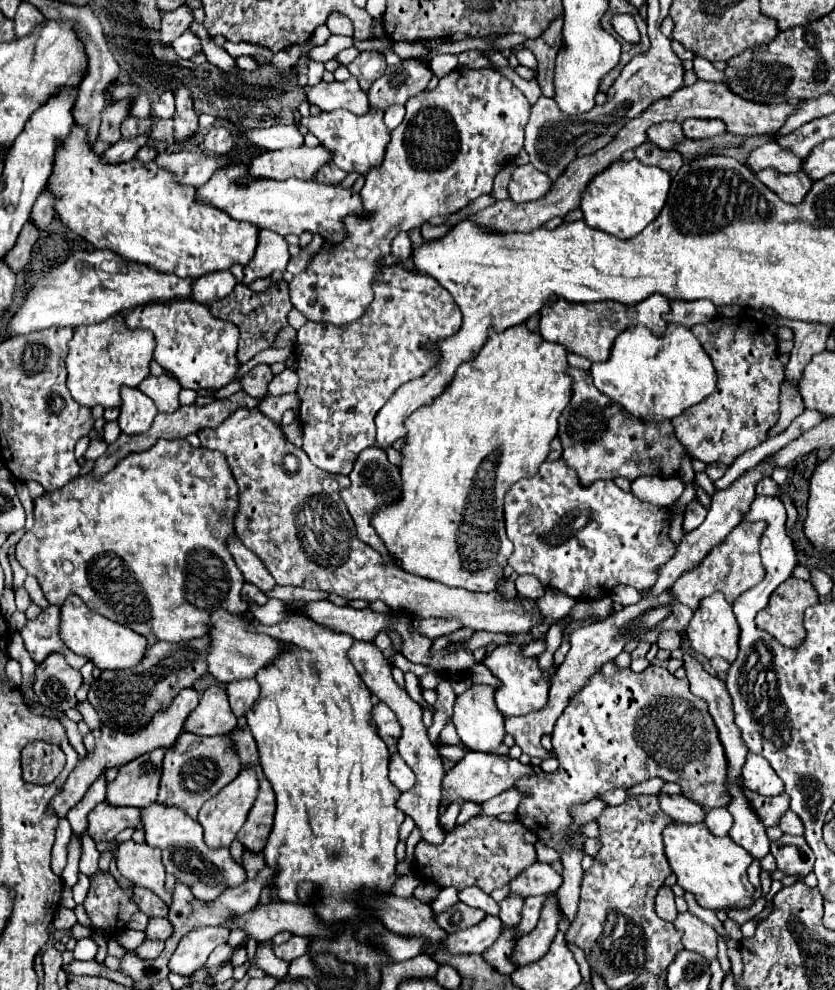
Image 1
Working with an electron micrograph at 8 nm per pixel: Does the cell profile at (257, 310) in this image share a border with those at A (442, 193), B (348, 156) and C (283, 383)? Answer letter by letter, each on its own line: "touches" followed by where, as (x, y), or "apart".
A: touches (289, 296)
B: apart
C: apart

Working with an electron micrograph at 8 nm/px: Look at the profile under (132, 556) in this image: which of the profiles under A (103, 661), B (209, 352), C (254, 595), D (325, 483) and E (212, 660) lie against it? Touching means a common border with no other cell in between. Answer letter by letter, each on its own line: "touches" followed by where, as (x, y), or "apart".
A: touches (101, 613)
B: apart
C: touches (243, 595)
D: touches (234, 481)
E: touches (219, 610)

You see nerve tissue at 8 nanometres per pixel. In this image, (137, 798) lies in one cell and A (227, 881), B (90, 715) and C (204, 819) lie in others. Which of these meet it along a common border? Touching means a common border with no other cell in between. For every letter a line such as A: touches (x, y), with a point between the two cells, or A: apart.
A: touches (148, 804)
B: apart
C: apart

